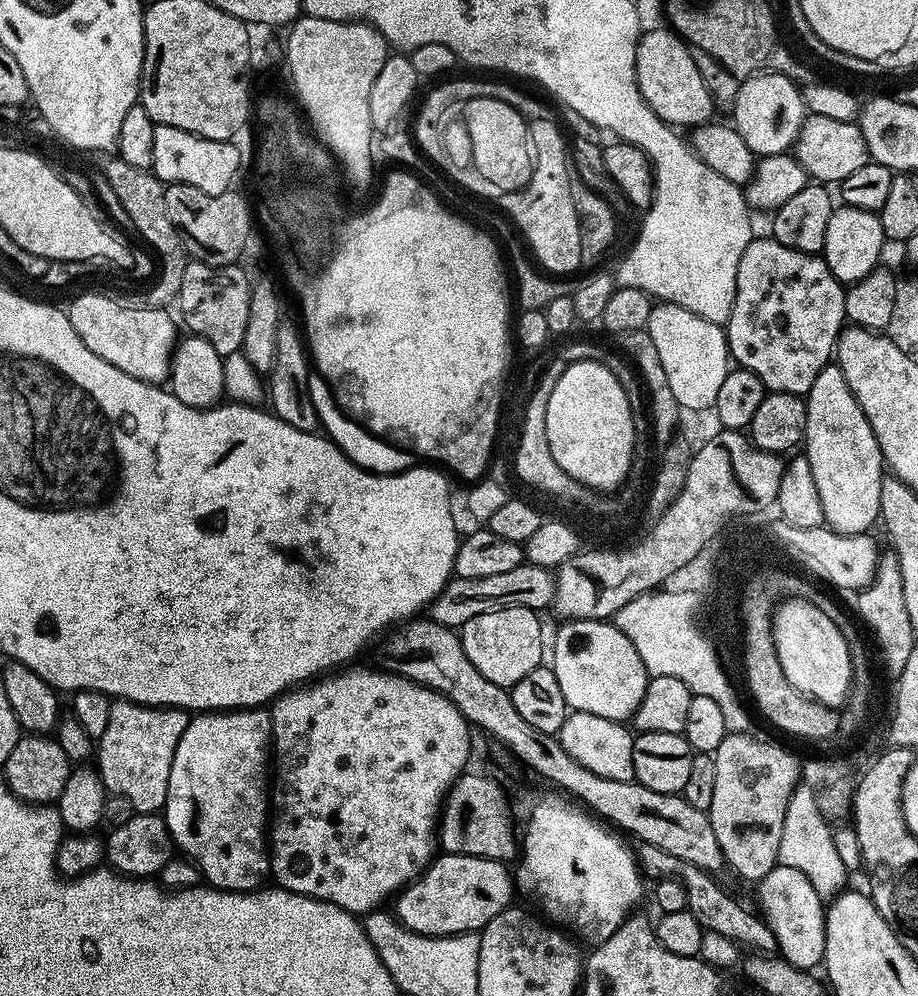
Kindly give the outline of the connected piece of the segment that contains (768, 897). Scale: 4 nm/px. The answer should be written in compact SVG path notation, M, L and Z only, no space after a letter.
M777 865L759 881L757 888L761 915L775 936L781 959L796 969L815 971L824 961L827 911L823 897L811 885L810 878L797 867Z

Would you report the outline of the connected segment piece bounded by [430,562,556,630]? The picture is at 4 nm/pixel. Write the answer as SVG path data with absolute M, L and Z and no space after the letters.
M527 562L520 564L514 570L506 570L506 574L493 574L490 578L453 578L443 588L440 595L430 605L431 619L437 620L442 626L459 630L470 618L478 618L478 614L490 614L503 608L530 608L533 610L547 609L556 593L556 578L549 569L534 566Z

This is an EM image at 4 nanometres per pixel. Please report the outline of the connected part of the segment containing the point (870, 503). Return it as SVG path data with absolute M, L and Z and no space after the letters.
M829 362L814 378L814 386L806 393L806 430L802 441L803 455L810 462L810 471L814 473L814 486L818 486L818 498L822 502L824 524L833 528L843 536L863 536L880 518L878 494L882 494L882 482L886 475L884 455L878 446L878 438L874 438L874 430L870 430L870 422L866 414L862 414L862 406L854 398L850 386L846 386L846 378L840 365Z

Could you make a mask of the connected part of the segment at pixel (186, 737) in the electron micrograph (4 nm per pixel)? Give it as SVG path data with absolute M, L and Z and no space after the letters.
M261 706L258 708L249 708L247 710L209 710L207 712L201 712L199 714L193 715L191 719L189 719L188 725L186 726L186 730L182 734L182 738L178 738L178 746L174 750L174 762L170 766L170 786L166 790L166 802L164 803L164 807L162 809L162 815L164 821L168 823L168 833L172 835L172 843L175 845L177 849L180 848L185 857L192 864L196 865L199 868L199 872L201 877L211 887L219 888L221 892L254 892L257 891L269 879L270 876L270 840L266 833L270 828L270 741L272 739L272 714L271 711L267 707Z

